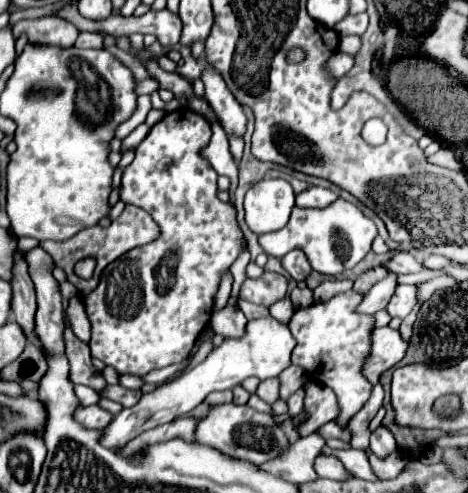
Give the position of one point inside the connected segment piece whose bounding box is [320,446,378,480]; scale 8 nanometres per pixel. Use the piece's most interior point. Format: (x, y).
(356, 461)

